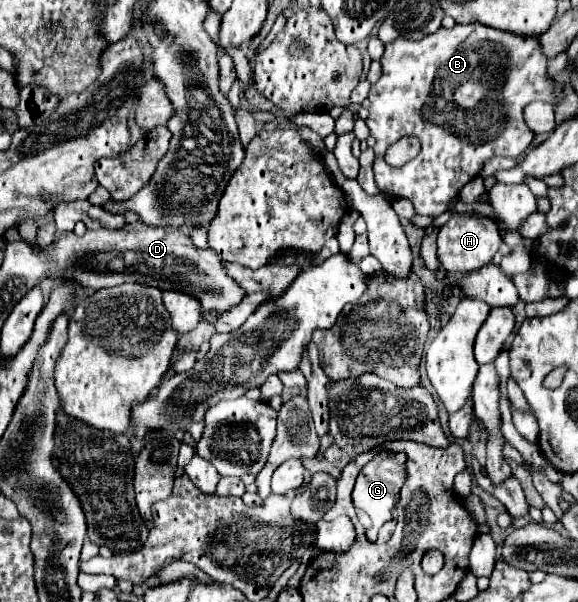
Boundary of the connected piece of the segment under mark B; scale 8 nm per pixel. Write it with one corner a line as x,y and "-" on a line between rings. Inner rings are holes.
457,23
453,29
439,27
435,33
427,35
427,37
423,37
423,39
419,39
419,41
413,41
413,39
407,39
407,37
399,37
399,39
395,39
395,41
387,43
387,45
385,45
385,53
383,53
383,57
381,57
383,75
379,77
377,83
371,85
371,91
369,91
369,101
371,101
371,105
369,105
369,117
367,117
367,125
369,125
369,129
371,129
371,137
375,139
373,149
375,149
377,159
375,159
373,171
375,171
375,183
377,183
377,187
379,187
383,193
391,195
391,197
405,197
405,199
409,199
409,201
413,203
413,207
415,207
415,213
419,213
419,215
437,217
437,215
445,213
445,211
449,209
451,201
455,201
455,199
459,197
459,191
463,189
463,185
469,183
471,179
475,179
475,177
481,173
485,161
489,161
491,157
519,157
525,149
531,147
531,143
533,143
533,139
535,139
535,133
527,127
527,123
525,123
525,119
523,119
523,109
525,109
525,105
531,103
531,101
547,101
547,103
553,103
553,105
557,103
557,85
555,85
555,81
547,75
547,61
549,61
549,59
543,57
541,45
539,45
539,39
537,39
537,37
515,37
513,33
499,31
499,29
491,29
491,27
487,27
487,25
459,25
459,23
-
403,135
415,135
415,137
421,141
421,151
419,151
419,155
417,155
413,161
405,163
403,167
391,167
391,165
387,165
387,163
383,161
383,155
385,155
387,147
389,147
391,143
395,143
395,141
397,141
399,137
403,137

